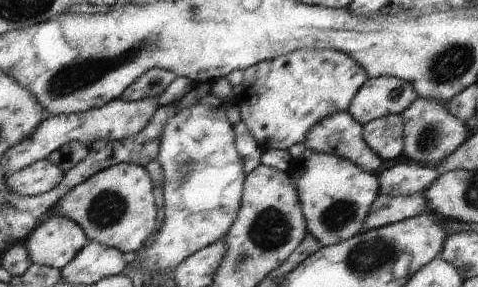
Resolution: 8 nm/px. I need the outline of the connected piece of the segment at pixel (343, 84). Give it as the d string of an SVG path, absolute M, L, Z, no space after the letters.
M304 49L247 68L244 90L232 103L241 111L241 121L262 150L288 150L292 145L305 144L309 130L321 120L346 112L368 79L363 68L341 52Z

